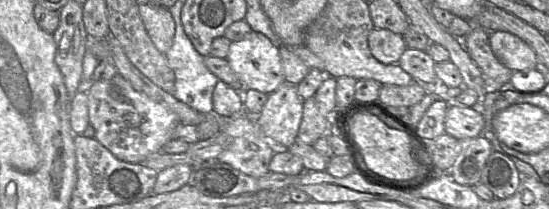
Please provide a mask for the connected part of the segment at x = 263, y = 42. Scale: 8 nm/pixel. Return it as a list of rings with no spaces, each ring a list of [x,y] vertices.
[[[251,31],[243,39],[232,42],[226,59],[245,89],[269,95],[284,83],[279,46],[262,33]]]

